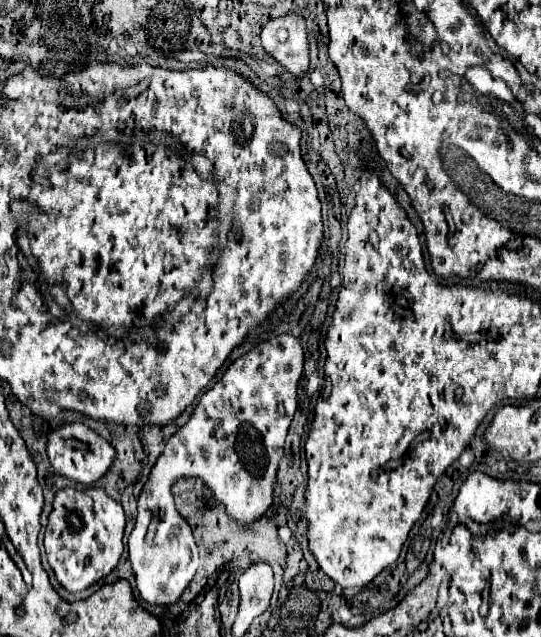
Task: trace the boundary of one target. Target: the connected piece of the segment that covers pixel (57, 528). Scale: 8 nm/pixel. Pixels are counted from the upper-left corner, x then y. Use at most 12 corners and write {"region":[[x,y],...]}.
{"region":[[60,489],[44,547],[78,593],[120,561],[124,509],[102,489]]}

